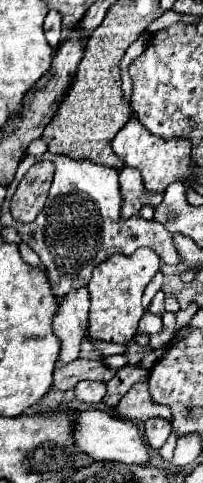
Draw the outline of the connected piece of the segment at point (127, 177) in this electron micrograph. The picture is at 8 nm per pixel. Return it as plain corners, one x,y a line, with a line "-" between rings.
121,168
119,184
121,184
121,194
123,194
123,208
121,208
123,218
135,216
141,206
155,208
163,200
163,194
151,194
145,190
141,182
141,174
135,168

